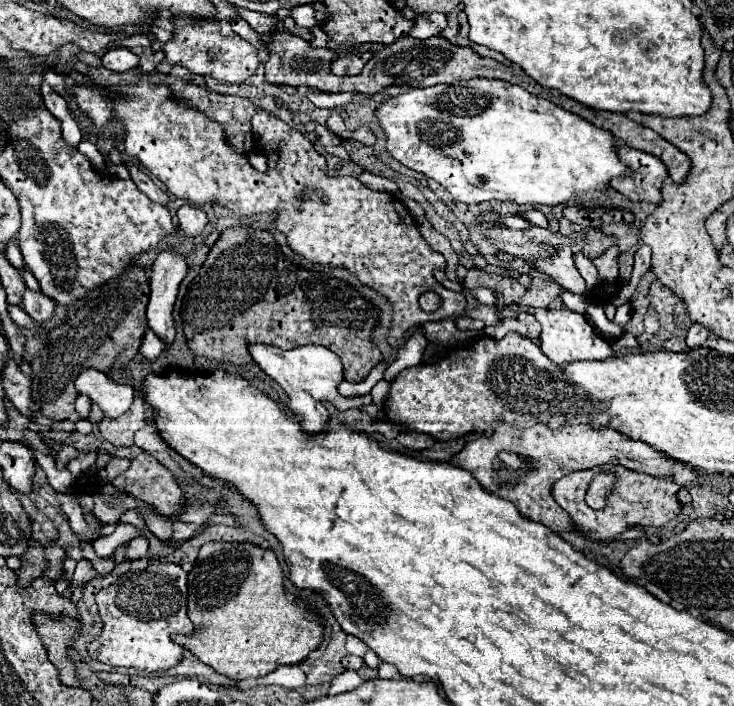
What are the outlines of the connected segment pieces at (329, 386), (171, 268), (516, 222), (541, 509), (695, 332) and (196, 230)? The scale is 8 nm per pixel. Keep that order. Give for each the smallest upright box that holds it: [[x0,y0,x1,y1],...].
[[250,344,372,434],[148,252,188,348],[500,216,532,230],[450,424,700,532],[686,324,708,348],[178,204,208,236]]

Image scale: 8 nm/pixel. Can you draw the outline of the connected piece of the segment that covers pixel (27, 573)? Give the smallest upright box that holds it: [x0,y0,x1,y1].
[16,542,48,586]

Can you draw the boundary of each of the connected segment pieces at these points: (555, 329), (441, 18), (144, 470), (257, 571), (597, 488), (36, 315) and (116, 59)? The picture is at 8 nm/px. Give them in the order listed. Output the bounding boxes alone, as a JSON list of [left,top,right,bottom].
[[510,306,612,364],[410,12,446,40],[112,452,184,514],[171,542,324,680],[585,472,618,510],[22,290,56,324],[102,48,138,72]]

